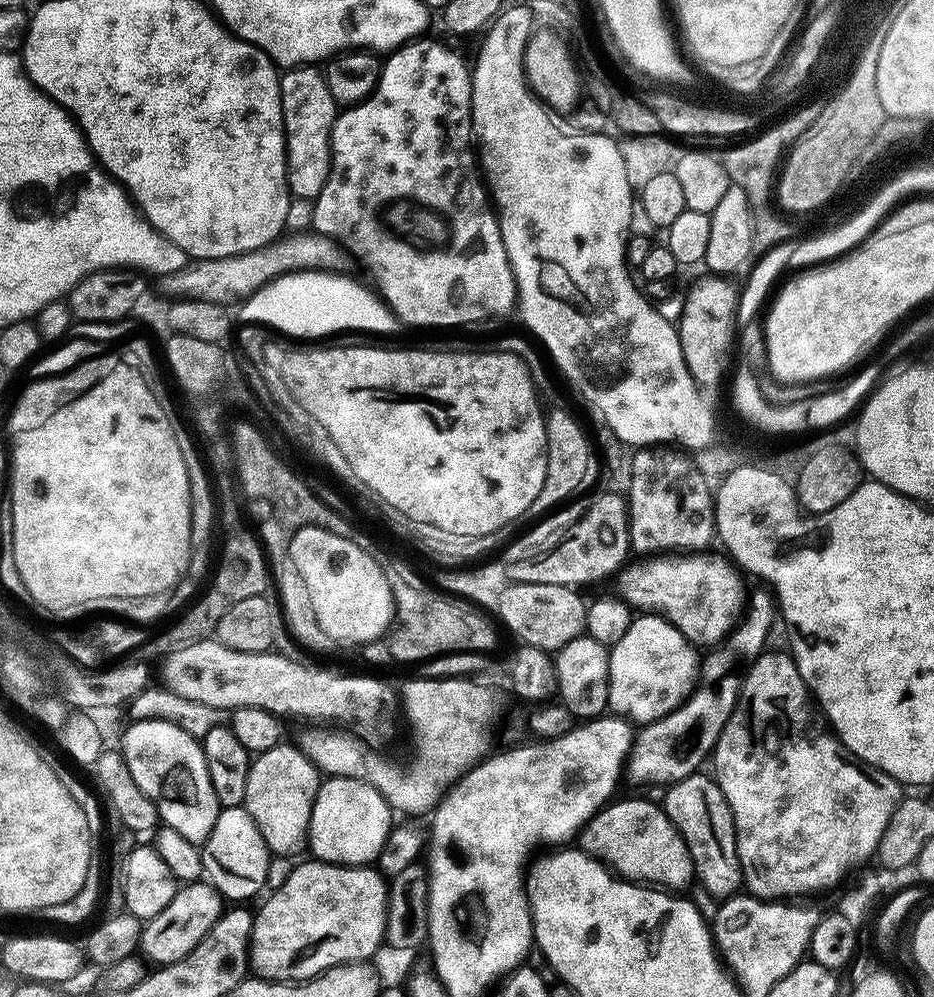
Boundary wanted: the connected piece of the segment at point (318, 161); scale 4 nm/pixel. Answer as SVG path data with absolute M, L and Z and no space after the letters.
M316 66L287 69L280 77L281 118L284 128L284 161L287 164L288 191L298 199L313 201L326 184L332 165L332 123L338 115L338 105L326 86L324 73Z

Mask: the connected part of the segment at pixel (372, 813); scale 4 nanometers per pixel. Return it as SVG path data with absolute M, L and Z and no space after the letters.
M349 776L327 777L314 798L307 847L312 847L311 855L315 859L331 864L371 865L379 861L382 846L394 827L392 816L393 809L388 807L383 794L373 784Z

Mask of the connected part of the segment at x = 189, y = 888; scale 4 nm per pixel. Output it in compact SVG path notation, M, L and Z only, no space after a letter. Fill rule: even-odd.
M188 882L177 887L174 898L170 898L170 906L166 906L166 910L162 910L140 929L139 951L143 959L148 962L153 960L153 965L163 966L186 958L186 954L190 954L190 950L194 950L194 946L206 938L225 908L224 897L207 882Z

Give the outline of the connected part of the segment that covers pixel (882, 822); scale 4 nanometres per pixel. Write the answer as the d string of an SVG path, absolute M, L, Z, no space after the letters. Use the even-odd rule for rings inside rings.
M766 650L743 673L740 685L740 697L736 699L736 708L730 714L722 734L718 738L710 757L710 768L714 773L716 784L722 790L726 802L732 811L732 821L736 827L736 845L738 846L738 858L742 866L744 884L747 891L762 900L784 900L785 898L800 898L803 892L818 892L822 888L828 888L840 875L844 868L858 860L864 860L872 851L874 853L881 847L881 840L891 815L902 799L902 785L900 781L878 770L874 765L867 764L862 758L858 758L849 748L843 744L833 733L827 719L822 715L819 707L814 703L814 697L809 692L802 674L798 674L798 666L787 651L772 652Z

